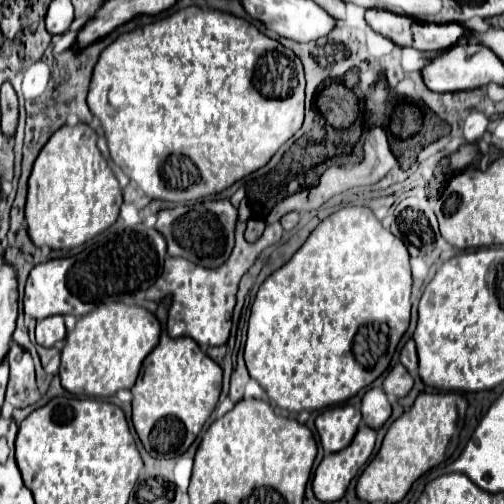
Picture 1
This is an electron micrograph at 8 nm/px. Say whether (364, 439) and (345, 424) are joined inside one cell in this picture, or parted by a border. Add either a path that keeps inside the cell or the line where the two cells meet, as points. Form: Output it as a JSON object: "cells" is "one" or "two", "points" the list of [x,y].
{"cells":"two","points":[[327,453],[337,453],[339,450],[347,448],[353,441],[360,423],[362,423]]}

